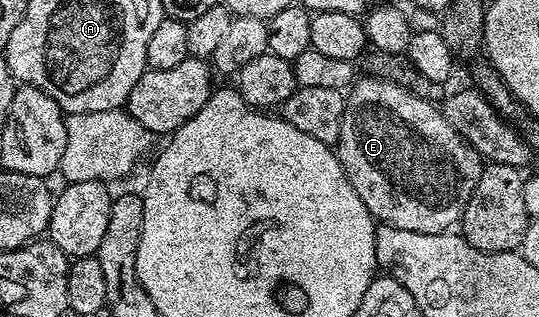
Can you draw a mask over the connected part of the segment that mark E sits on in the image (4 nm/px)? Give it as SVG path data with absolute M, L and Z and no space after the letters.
M360 78L346 92L337 144L339 164L379 223L441 235L460 222L485 160L449 125L436 104L389 81Z

